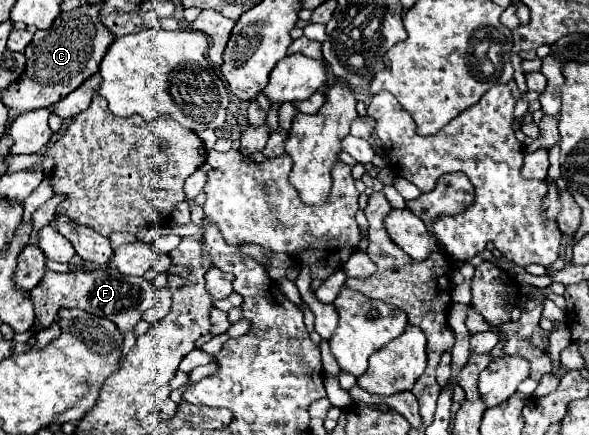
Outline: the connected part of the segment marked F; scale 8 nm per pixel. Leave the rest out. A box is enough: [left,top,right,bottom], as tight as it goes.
[30,265,156,333]

